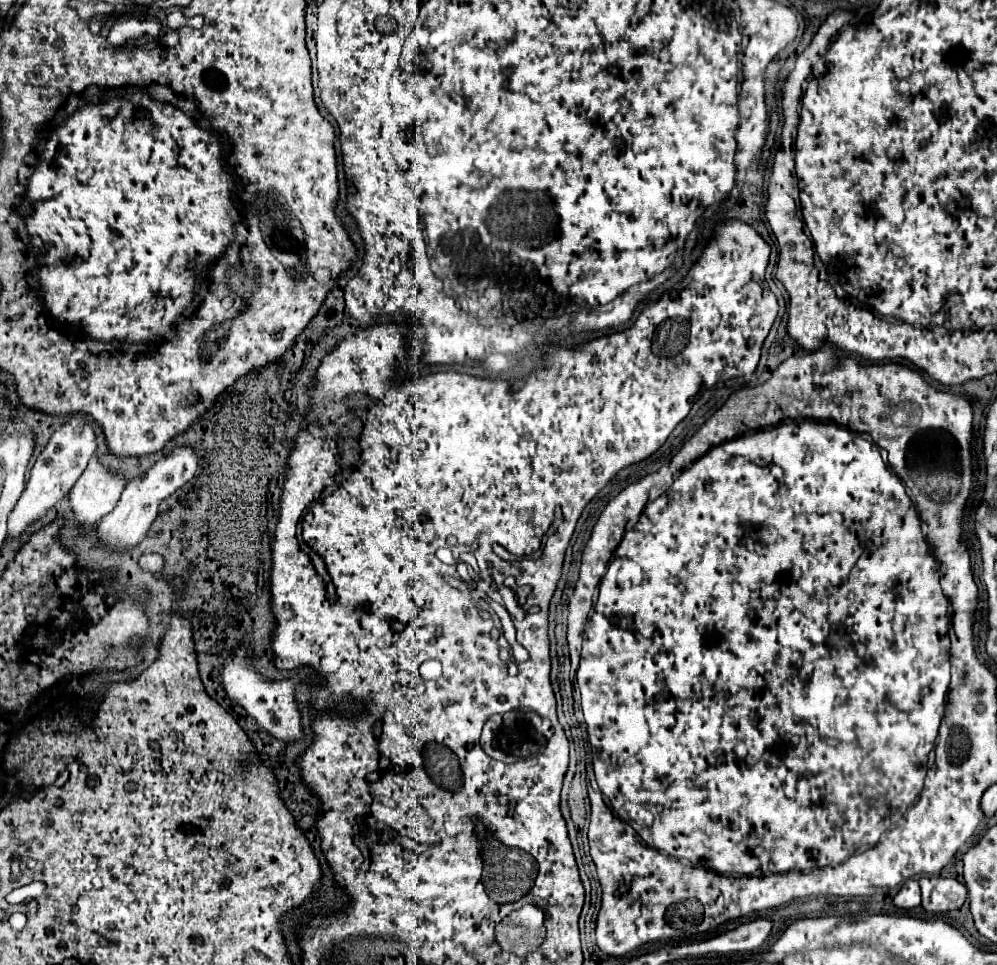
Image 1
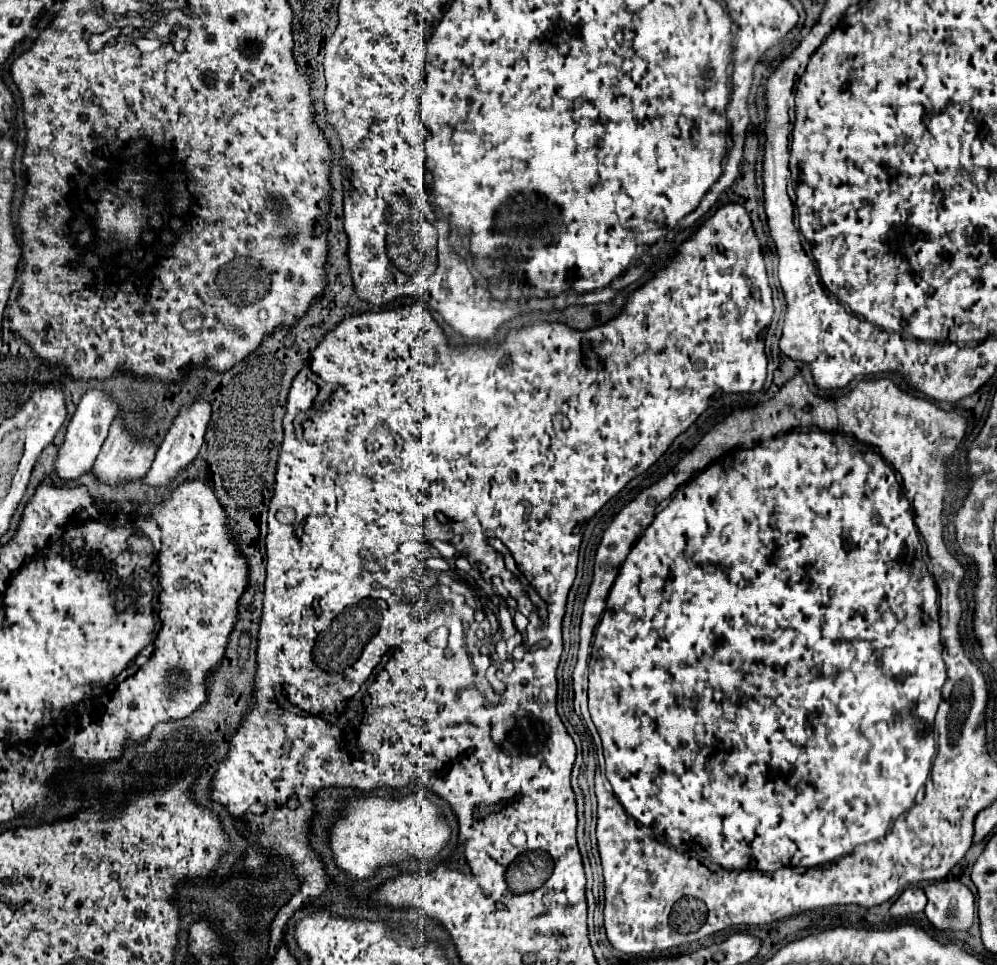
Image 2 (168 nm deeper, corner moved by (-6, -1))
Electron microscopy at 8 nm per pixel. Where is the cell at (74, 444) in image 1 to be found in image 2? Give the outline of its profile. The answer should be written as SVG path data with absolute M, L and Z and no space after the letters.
M88 390L82 396L82 400L76 408L76 414L68 424L66 440L64 440L58 456L56 456L56 474L60 478L74 480L92 468L92 464L94 464L94 460L96 460L96 456L98 456L106 436L108 436L108 428L110 428L112 420L116 418L118 410L120 410L120 404L114 402L110 396L106 396L100 390Z

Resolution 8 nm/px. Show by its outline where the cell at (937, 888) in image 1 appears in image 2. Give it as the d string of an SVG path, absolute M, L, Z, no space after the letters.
M944 880L936 884L928 884L924 888L928 906L926 906L926 916L932 922L936 930L968 930L974 922L974 896L972 892L958 880Z

